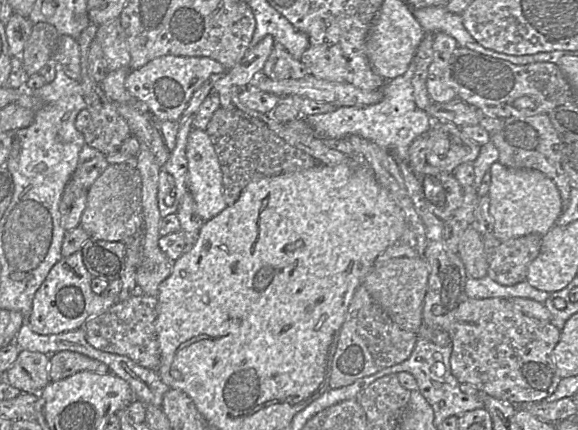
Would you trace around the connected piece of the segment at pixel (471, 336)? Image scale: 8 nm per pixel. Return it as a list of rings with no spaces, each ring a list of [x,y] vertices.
[[[399,162],[399,168],[408,195],[426,229],[426,249],[423,257],[430,266],[430,275],[423,305],[423,322],[439,326],[448,332],[453,347],[450,356],[452,374],[460,384],[471,384],[478,391],[500,400],[509,401],[514,405],[536,403],[549,397],[562,380],[552,361],[552,351],[560,339],[561,331],[550,322],[523,314],[508,299],[472,299],[466,295],[466,269],[458,253],[450,251],[445,244],[444,222],[427,208],[417,176],[411,171],[408,164]]]

